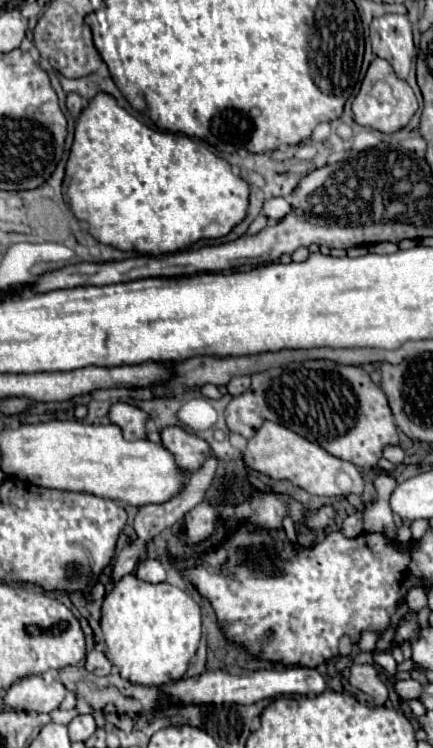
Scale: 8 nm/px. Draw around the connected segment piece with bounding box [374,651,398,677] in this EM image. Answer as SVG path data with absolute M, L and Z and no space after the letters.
M374 653L374 659L376 659L376 663L390 675L390 677L394 677L396 673L398 673L398 665L396 665L396 661L394 661L394 657L390 655L390 653Z

